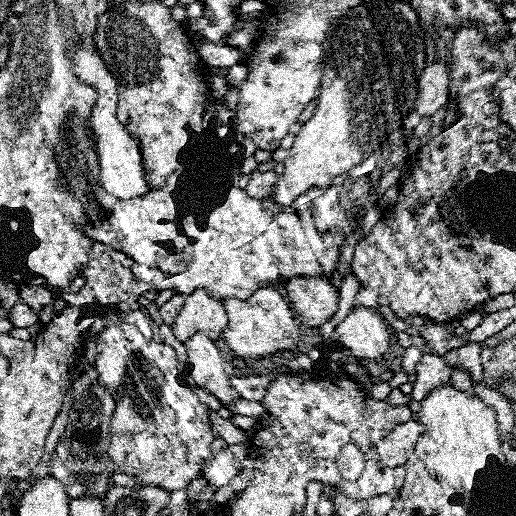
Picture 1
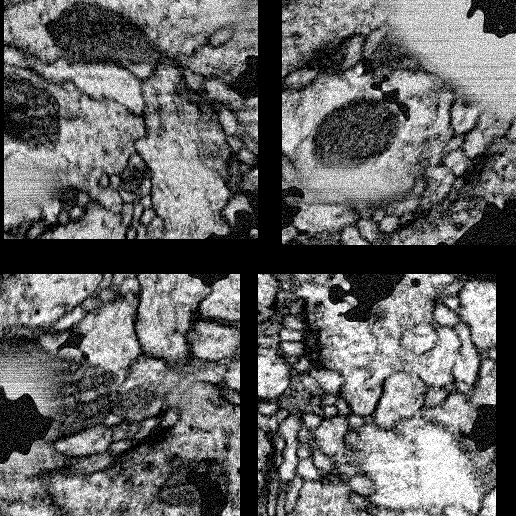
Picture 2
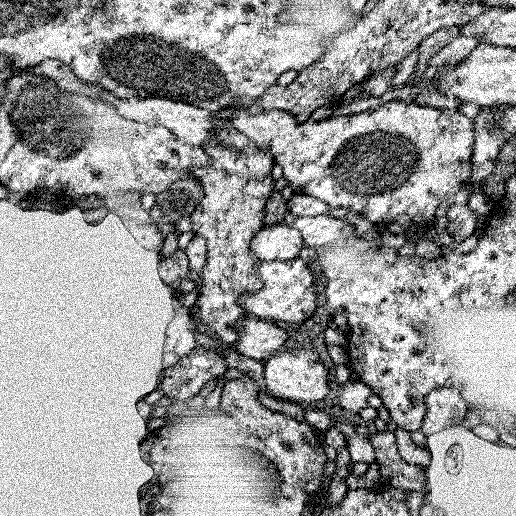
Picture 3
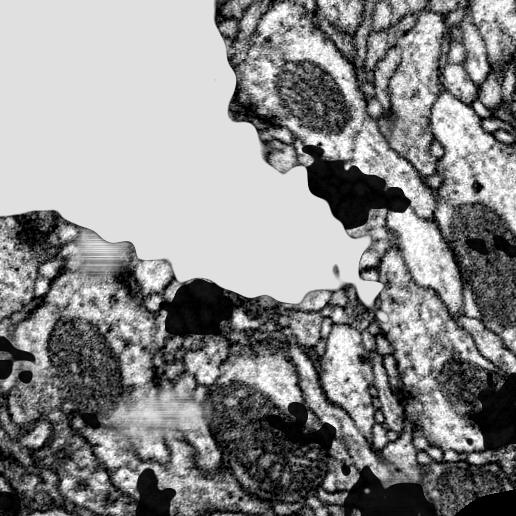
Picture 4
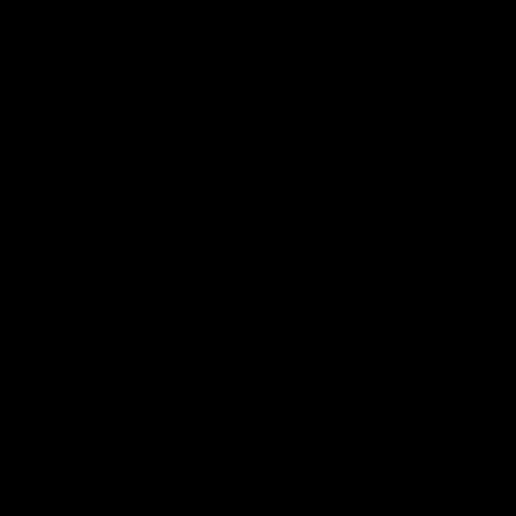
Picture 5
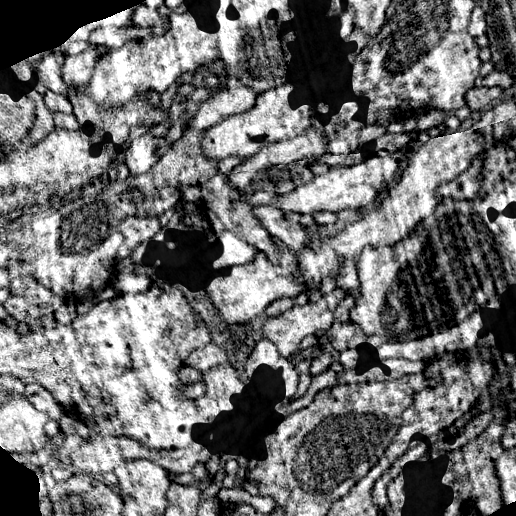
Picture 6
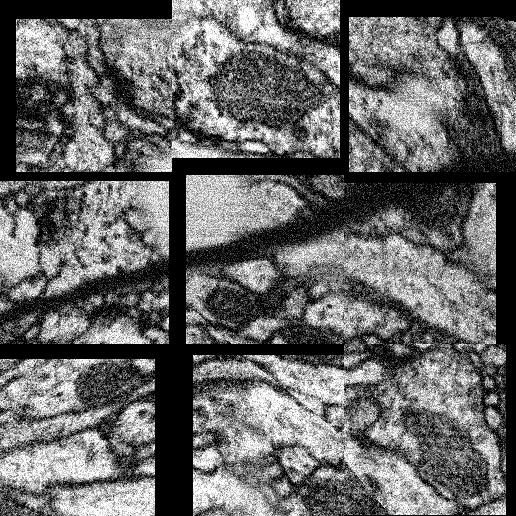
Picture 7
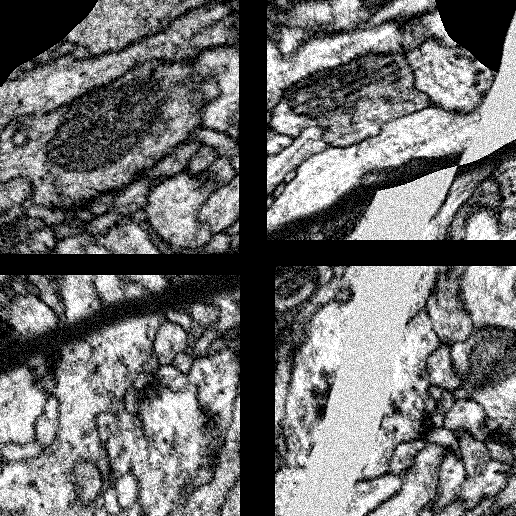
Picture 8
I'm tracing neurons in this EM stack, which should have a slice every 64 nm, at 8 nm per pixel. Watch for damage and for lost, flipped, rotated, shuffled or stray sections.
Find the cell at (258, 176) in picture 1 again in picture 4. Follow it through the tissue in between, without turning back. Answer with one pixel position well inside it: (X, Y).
(312, 298)

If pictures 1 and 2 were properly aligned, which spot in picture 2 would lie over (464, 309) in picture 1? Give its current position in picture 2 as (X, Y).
(263, 467)

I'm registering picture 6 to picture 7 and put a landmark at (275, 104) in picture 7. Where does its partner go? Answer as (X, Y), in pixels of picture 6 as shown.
(336, 432)

